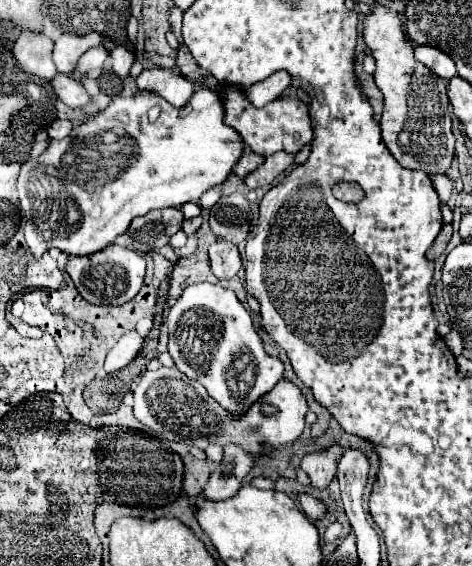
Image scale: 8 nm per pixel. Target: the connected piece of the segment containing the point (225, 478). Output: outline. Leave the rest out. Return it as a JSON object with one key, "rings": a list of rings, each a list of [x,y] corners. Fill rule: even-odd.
{"rings":[[[229,444],[223,450],[225,450],[225,458],[217,466],[217,470],[211,472],[207,484],[203,486],[203,492],[201,492],[207,500],[233,498],[239,492],[243,478],[255,466],[255,456],[247,456],[247,452],[243,452],[243,448]]]}

